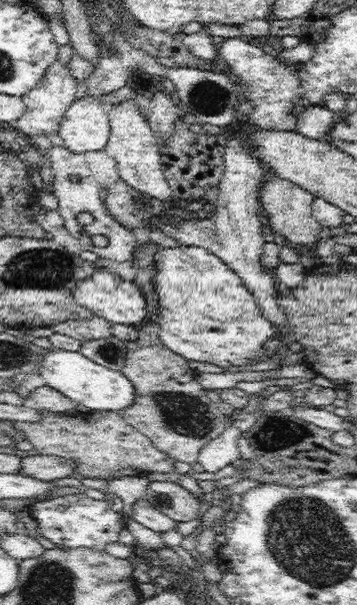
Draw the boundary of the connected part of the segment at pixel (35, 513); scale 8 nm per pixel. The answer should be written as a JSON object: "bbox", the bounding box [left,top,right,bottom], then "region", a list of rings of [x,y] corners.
{"bbox":[28,493,126,550],"region":[[[83,493],[44,499],[29,507],[28,511],[37,521],[37,535],[47,538],[57,547],[105,550],[119,540],[119,533],[126,527],[123,514],[112,510],[107,501]]]}

